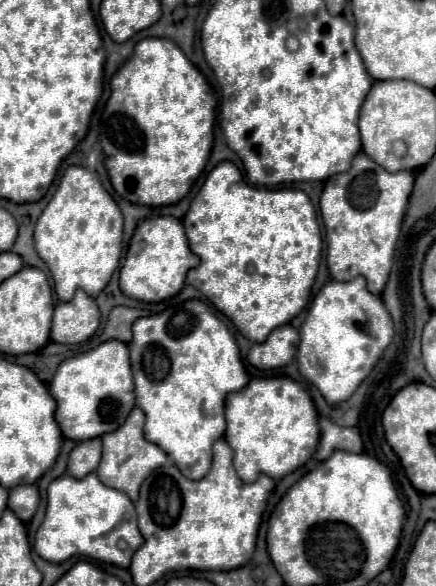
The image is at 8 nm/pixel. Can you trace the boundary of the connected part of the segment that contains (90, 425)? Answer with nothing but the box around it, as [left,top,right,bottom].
[49,340,135,442]

